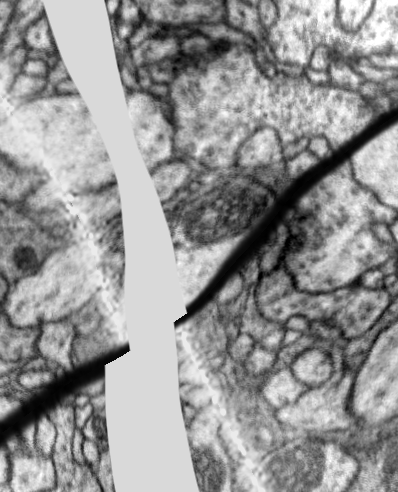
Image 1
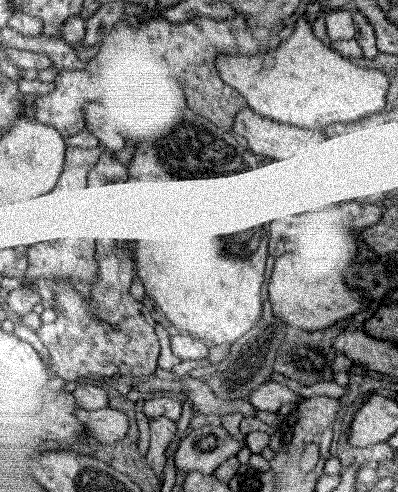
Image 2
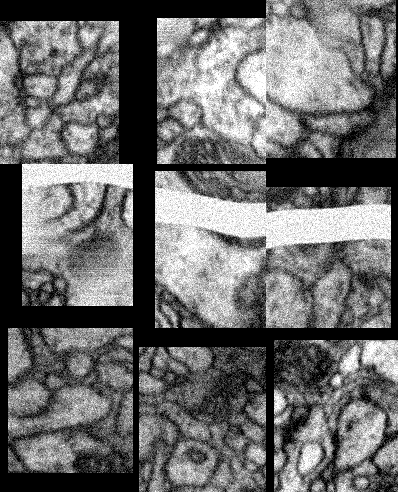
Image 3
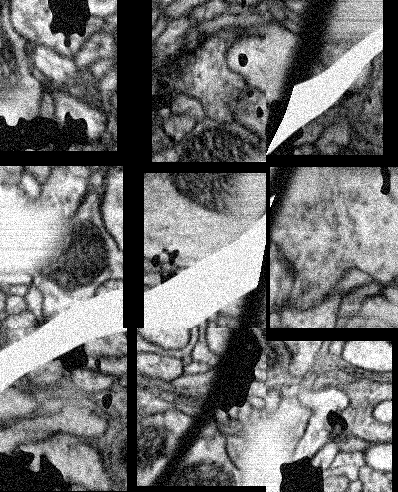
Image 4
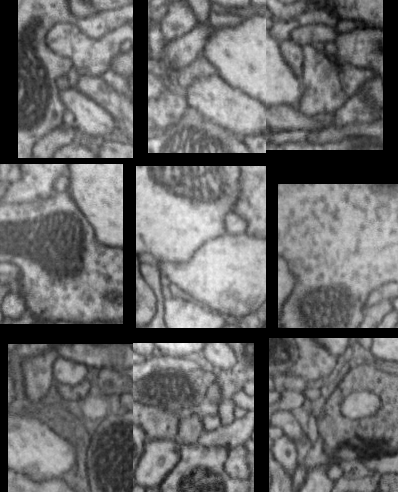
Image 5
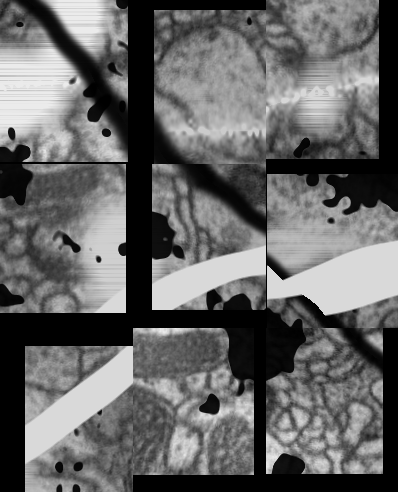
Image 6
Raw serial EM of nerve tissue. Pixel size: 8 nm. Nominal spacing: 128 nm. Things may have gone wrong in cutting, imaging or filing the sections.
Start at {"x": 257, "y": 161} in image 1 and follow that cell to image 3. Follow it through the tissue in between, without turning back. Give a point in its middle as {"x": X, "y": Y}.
{"x": 187, "y": 113}

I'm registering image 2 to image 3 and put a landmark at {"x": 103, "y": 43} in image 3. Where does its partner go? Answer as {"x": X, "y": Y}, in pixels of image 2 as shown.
{"x": 109, "y": 15}

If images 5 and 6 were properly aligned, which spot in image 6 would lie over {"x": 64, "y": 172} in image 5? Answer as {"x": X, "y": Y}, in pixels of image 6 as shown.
{"x": 92, "y": 132}

